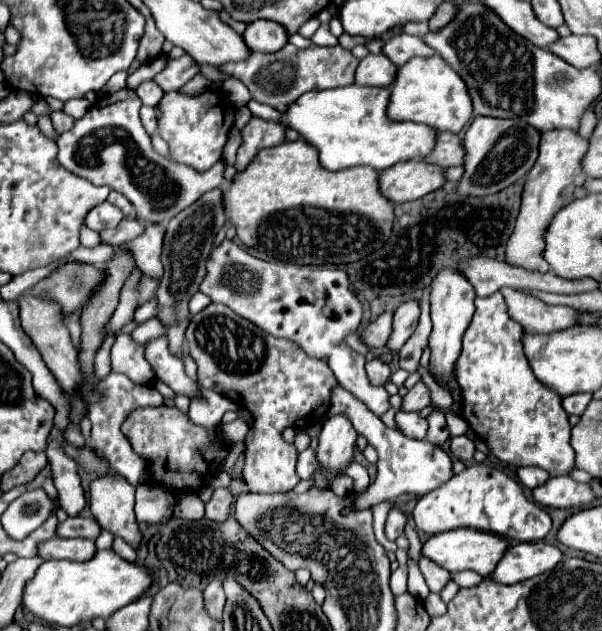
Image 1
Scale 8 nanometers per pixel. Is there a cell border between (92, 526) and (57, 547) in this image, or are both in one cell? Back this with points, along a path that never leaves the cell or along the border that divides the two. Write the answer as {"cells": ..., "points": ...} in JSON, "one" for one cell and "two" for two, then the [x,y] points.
{"cells":"two","points":[[57,537],[71,539],[85,538],[95,541]]}

